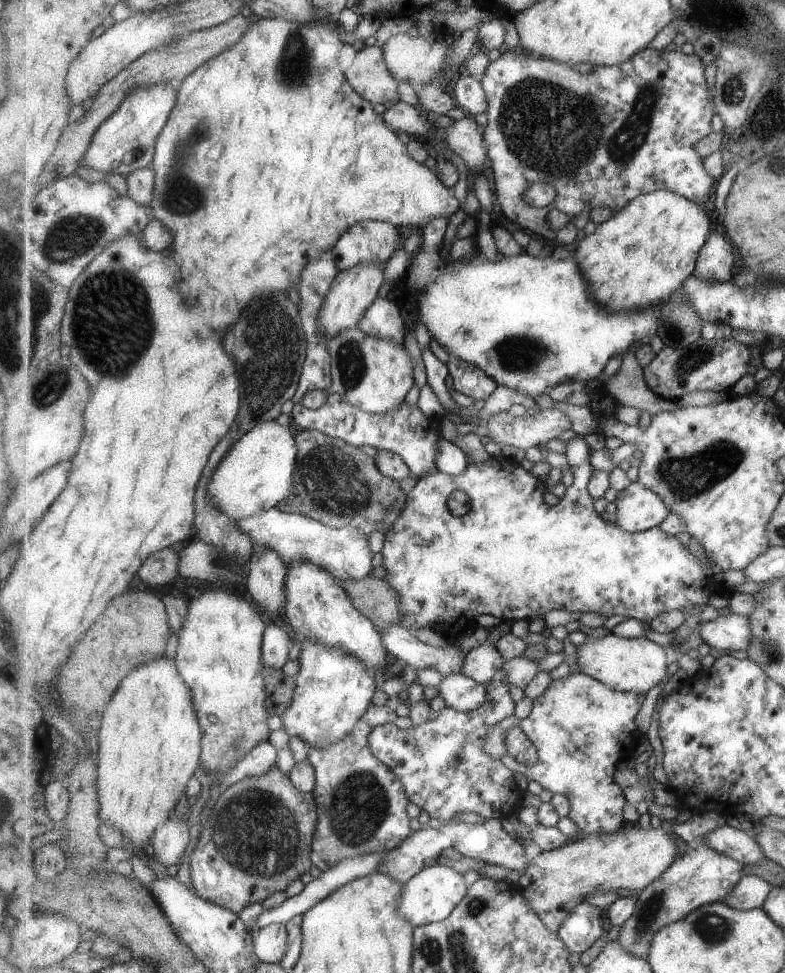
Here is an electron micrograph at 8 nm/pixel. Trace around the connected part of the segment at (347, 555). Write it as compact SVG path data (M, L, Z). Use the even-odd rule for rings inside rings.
M278 506L241 519L239 522L240 529L251 537L254 544L265 545L277 551L287 565L301 559L323 567L336 579L362 579L369 577L373 570L373 550L369 546L367 535L354 526L347 525L334 529L302 514L286 513L279 510Z

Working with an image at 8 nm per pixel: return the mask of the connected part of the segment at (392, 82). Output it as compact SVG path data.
M371 45L356 53L352 65L345 71L345 76L348 81L356 88L356 91L365 100L373 104L394 104L399 101L399 80L397 80L388 69L387 63L384 59L383 47Z

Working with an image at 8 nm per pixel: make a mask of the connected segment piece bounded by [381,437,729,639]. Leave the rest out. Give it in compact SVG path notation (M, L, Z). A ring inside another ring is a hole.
M583 437L578 439L572 438L567 442L568 449L566 453L569 457L570 472L573 479L571 485L565 489L564 495L559 502L554 506L549 506L543 496L545 496L546 484L541 479L538 479L531 470L525 470L518 462L512 459L503 457L492 457L482 463L474 463L467 457L466 469L459 475L449 475L446 473L435 473L428 477L421 477L411 491L408 492L408 501L406 502L403 513L400 514L395 525L385 533L385 540L381 554L383 556L383 567L386 570L385 580L395 588L400 596L400 615L402 619L400 623L410 631L419 630L419 628L429 629L433 632L440 632L443 636L459 639L469 632L469 629L476 628L475 618L481 614L489 614L494 617L504 620L519 620L520 618L528 618L530 620L542 618L555 609L563 609L573 612L596 612L607 618L619 614L627 619L639 619L647 624L655 620L662 612L672 610L689 610L692 608L702 607L702 604L707 604L709 596L712 594L729 595L729 588L717 586L717 582L713 580L713 574L718 571L716 563L706 554L706 558L699 560L691 551L689 546L683 546L683 542L679 542L677 538L667 534L661 527L655 527L646 531L632 533L621 528L615 522L605 521L601 518L601 514L595 510L595 499L589 492L588 484L592 480L593 468L592 462L589 459L589 445ZM453 490L462 490L470 498L470 510L467 514L457 517L449 512L449 494Z

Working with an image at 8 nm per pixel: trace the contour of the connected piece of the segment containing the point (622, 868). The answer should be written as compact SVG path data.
M626 824L615 834L593 833L578 842L542 851L525 868L518 886L528 898L529 906L540 914L543 922L554 934L564 924L565 919L571 916L577 905L585 904L586 896L591 891L615 891L621 888L631 890L639 888L642 891L675 862L675 856L677 856L677 841L672 835L661 830L661 827L651 828L646 832L638 825Z

